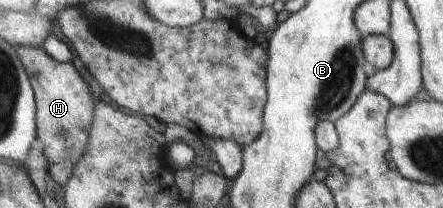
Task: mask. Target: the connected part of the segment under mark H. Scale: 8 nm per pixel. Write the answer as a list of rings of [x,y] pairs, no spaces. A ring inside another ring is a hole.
[[[17,47],[37,100],[37,137],[43,143],[43,154],[50,165],[76,165],[89,150],[90,129],[94,123],[94,103],[90,87],[72,62],[59,62],[45,49]]]

